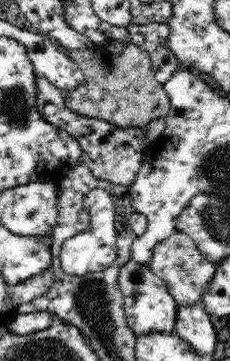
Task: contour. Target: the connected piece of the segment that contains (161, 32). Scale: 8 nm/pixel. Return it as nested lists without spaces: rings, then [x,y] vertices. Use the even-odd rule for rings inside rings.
[[[153,21],[145,25],[127,25],[125,29],[131,38],[130,43],[149,53],[159,83],[165,84],[177,70],[181,69],[179,60],[167,45],[169,24]]]

